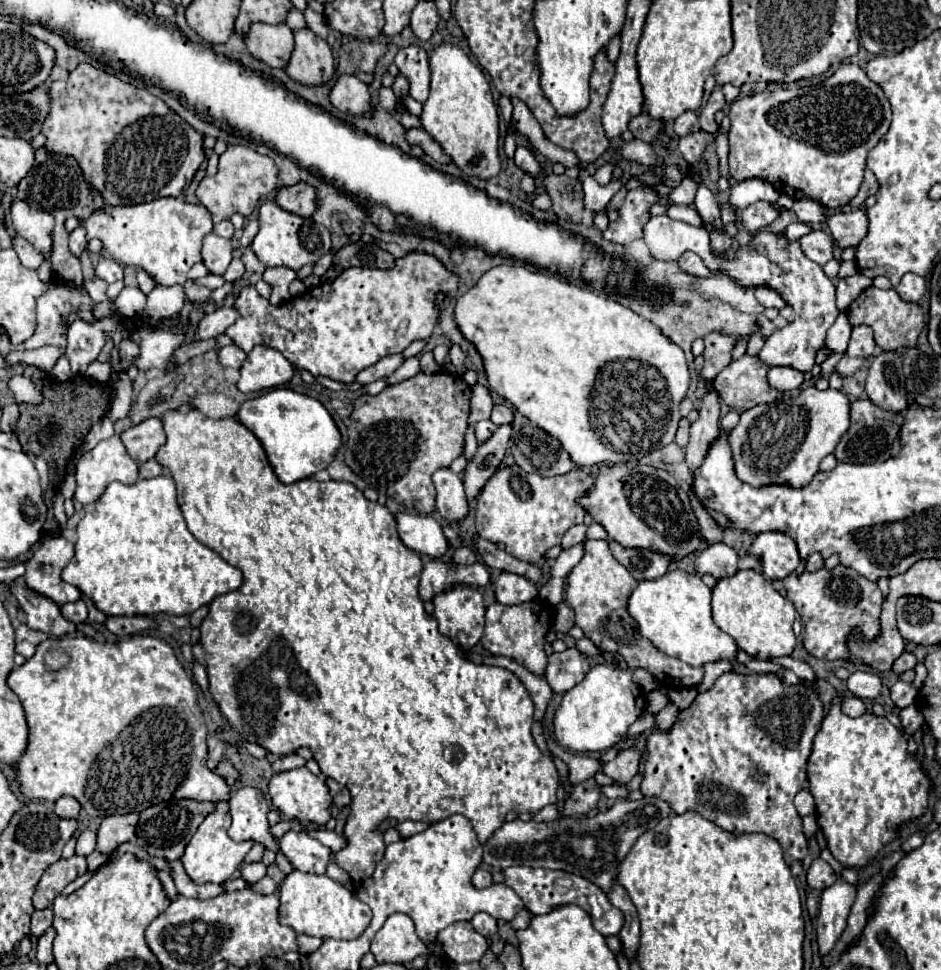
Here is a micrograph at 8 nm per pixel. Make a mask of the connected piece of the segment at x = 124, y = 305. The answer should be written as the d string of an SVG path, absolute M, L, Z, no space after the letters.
M125 286L121 290L121 294L117 296L117 300L115 300L115 308L117 308L119 314L123 314L127 318L135 318L135 316L143 314L143 310L145 310L145 298L147 296L139 288Z

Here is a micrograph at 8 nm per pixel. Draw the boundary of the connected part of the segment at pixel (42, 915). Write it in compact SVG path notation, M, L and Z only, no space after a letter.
M45 908L45 910L35 910L33 918L31 918L31 934L33 936L41 936L53 922L53 910Z

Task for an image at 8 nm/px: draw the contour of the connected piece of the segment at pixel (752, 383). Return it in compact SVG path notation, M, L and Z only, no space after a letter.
M741 356L717 374L713 386L719 398L737 410L749 410L757 404L777 400L777 390L767 382L767 366L757 356Z

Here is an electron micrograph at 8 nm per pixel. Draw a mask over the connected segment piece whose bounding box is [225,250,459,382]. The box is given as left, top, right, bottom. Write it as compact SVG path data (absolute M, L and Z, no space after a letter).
M409 252L403 258L395 260L393 268L347 268L335 280L321 282L315 288L309 288L303 296L297 296L285 304L273 306L269 300L261 298L253 286L241 290L235 300L239 310L239 320L227 328L227 336L245 352L251 352L257 344L267 344L279 350L295 370L309 370L313 376L329 376L337 382L353 382L357 372L375 364L377 360L401 354L411 342L427 340L433 328L439 322L441 308L435 304L437 292L443 292L445 298L459 288L459 276L447 270L435 256L425 252Z

